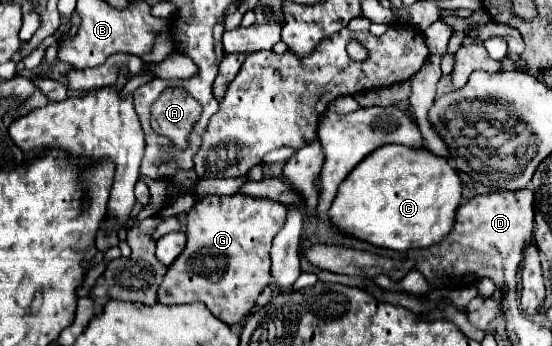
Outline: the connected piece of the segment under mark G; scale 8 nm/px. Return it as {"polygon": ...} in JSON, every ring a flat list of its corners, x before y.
{"polygon":[[206,196,196,202,188,212,188,244,184,252,168,268,164,282,158,288,158,302,162,304,186,304,202,302,208,310,232,326,242,322,254,308,258,294,270,284,270,246,278,230,286,222,288,208,280,202,268,198,250,198,250,196]]}

